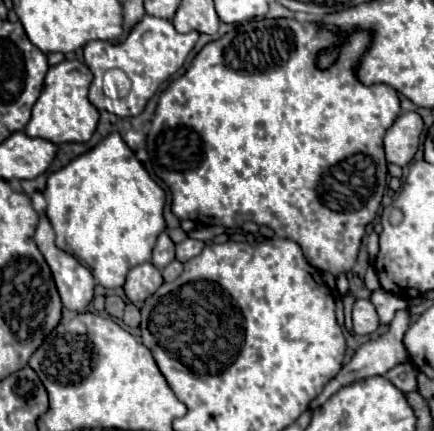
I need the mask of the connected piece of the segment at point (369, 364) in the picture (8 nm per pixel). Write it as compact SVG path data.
M410 308L398 310L398 312L396 312L396 318L394 318L392 324L388 326L388 332L384 332L384 334L380 334L378 338L374 338L374 340L362 344L362 346L356 350L356 354L354 354L354 358L350 360L350 364L342 366L340 374L324 386L322 394L320 394L310 406L312 406L312 408L320 408L334 392L338 392L342 386L346 386L346 384L350 384L350 382L354 382L354 380L368 378L368 376L376 376L376 374L386 374L386 372L392 370L394 366L406 364L406 362L410 360L410 356L408 356L406 346L402 344L402 340L404 340L404 334L406 334L406 328L408 328L408 326L410 326Z

